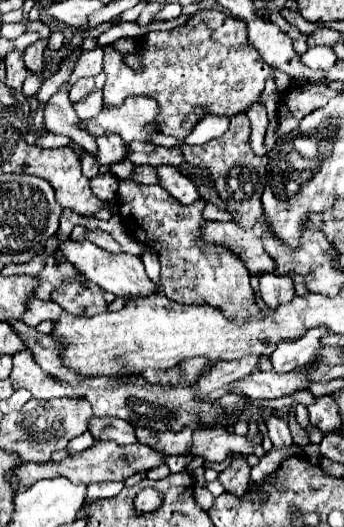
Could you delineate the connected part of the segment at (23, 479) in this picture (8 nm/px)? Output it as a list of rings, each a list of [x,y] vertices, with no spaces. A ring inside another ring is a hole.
[[[96,441],[90,449],[82,451],[82,453],[72,453],[66,459],[58,461],[44,461],[44,463],[20,463],[16,467],[16,477],[18,477],[18,485],[28,489],[32,487],[38,479],[52,479],[52,477],[66,477],[76,485],[90,485],[90,483],[102,483],[102,481],[124,481],[134,473],[140,471],[150,471],[158,465],[162,465],[162,455],[156,453],[154,449],[150,449],[148,445],[142,443],[130,443],[130,445],[118,445],[114,441]]]

